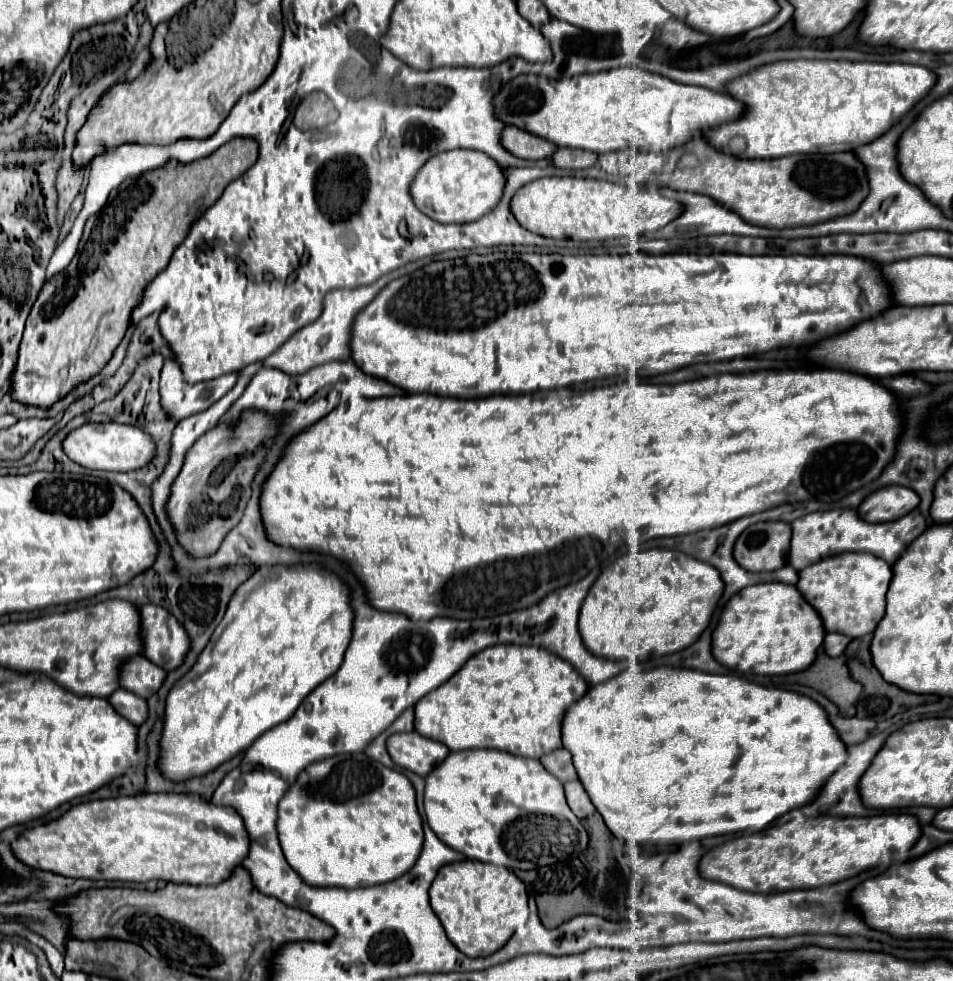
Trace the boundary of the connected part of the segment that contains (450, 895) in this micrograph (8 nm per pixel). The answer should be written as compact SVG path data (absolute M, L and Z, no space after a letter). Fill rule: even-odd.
M469 859L449 863L449 865L439 869L439 873L437 873L437 877L429 889L429 897L431 897L431 907L433 907L435 915L439 917L447 937L467 957L493 955L511 939L511 935L515 933L515 927L519 923L525 923L529 917L527 891L525 891L523 881L517 879L509 869L505 869L501 865L491 865L491 863L487 865L487 863L469 861Z

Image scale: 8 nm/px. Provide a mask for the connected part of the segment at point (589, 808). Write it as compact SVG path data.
M579 781L577 783L565 783L565 795L567 795L567 803L569 803L571 811L579 819L585 819L585 817L595 813L595 807L593 807L587 791L583 789L583 785Z

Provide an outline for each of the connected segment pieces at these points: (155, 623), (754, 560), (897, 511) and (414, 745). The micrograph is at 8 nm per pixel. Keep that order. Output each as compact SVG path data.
M141 605L139 611L143 615L145 637L143 655L165 671L181 667L191 649L191 639L185 627L163 607Z
M783 521L755 523L739 535L733 557L747 571L775 571L785 565L791 525Z
M889 485L871 493L861 505L859 515L869 523L895 521L913 511L919 505L919 495L913 489L901 485Z
M395 733L387 739L387 751L391 759L421 777L427 777L443 759L449 755L449 749L433 739L411 733Z

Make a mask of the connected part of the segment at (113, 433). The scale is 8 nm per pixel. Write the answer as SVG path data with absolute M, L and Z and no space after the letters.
M85 423L79 429L71 431L63 441L63 449L69 459L87 467L87 469L103 469L103 471L135 471L145 467L155 457L155 443L151 435L147 435L139 427L121 425L121 423Z

